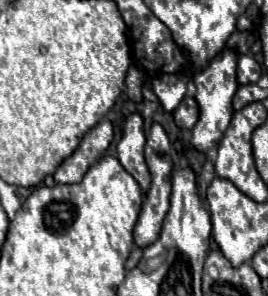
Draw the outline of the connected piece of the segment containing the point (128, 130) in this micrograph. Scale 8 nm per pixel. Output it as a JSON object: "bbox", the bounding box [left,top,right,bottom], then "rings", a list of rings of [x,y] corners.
{"bbox":[118,112,150,192],"rings":[[[134,112],[124,122],[122,138],[118,142],[118,160],[136,178],[142,192],[146,192],[150,186],[150,172],[144,162],[144,144],[146,144],[144,120],[138,112]]]}

